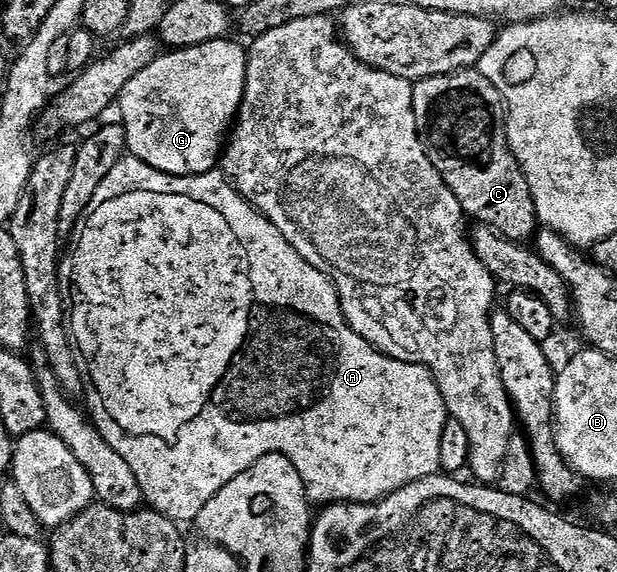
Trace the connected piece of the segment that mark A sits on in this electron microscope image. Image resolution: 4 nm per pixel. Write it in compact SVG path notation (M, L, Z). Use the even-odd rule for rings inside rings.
M125 156L117 168L113 168L113 172L101 180L101 188L97 188L94 206L86 222L83 231L82 228L78 231L79 243L71 258L71 286L75 291L69 294L69 329L90 382L85 390L85 402L91 405L90 417L109 448L113 448L117 456L125 456L125 462L133 468L150 509L180 524L194 523L201 508L205 508L205 504L209 504L209 500L213 500L213 496L217 496L217 492L221 492L229 480L237 480L245 468L253 468L253 464L257 464L257 460L266 454L284 454L295 465L297 472L301 472L308 499L315 504L378 502L403 486L440 473L441 434L445 432L449 415L443 393L431 371L415 362L402 362L381 353L369 340L355 332L343 315L334 281L324 271L304 260L274 224L256 206L240 196L222 169L216 168L195 178L173 176L137 157ZM143 358L147 370L141 370L141 376L171 378L171 384L175 384L175 394L171 388L171 396L167 396L165 402L155 402L153 396L151 400L143 402L143 380L139 380L141 386L137 404L135 360Z

